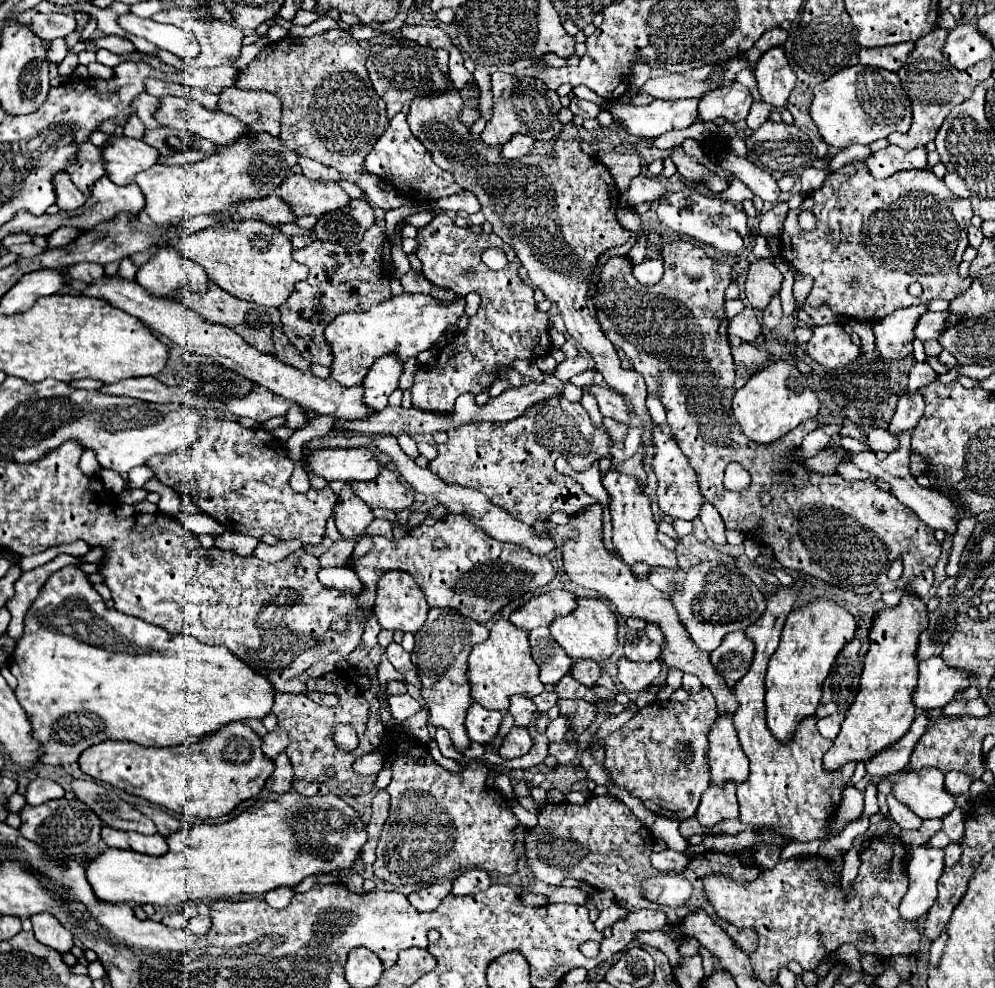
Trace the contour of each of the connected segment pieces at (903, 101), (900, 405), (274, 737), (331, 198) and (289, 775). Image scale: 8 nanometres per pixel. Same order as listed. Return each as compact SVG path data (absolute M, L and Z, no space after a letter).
M857 64L835 72L817 84L813 92L811 118L823 140L833 148L847 148L851 144L867 146L879 138L887 138L891 132L907 132L911 126L911 102L905 98L895 72Z
M917 392L901 394L897 402L897 412L889 426L889 432L893 436L899 436L905 430L913 430L921 414L923 414L923 398Z
M277 726L273 732L267 732L263 736L263 754L267 754L267 758L275 758L279 752L283 752L289 744L289 736L287 732Z
M291 174L279 184L279 196L295 216L323 216L347 204L349 196L327 180L311 180L305 174Z
M287 752L279 754L275 758L275 772L273 776L265 782L265 788L269 792L277 792L277 794L283 794L283 792L289 792L291 790L291 782L293 782L293 766L291 766L291 760L287 756Z

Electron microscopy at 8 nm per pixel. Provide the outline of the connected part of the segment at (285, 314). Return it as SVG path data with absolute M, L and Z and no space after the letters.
M373 224L363 234L363 240L355 246L315 238L307 248L295 250L293 258L309 268L309 276L303 282L295 284L293 294L285 304L279 306L283 332L305 360L321 366L331 366L333 354L323 328L343 312L361 312L391 298L391 242L387 240L385 232L377 224Z

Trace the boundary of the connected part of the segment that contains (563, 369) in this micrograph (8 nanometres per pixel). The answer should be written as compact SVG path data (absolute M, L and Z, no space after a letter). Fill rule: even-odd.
M583 356L567 358L567 360L563 360L563 362L557 364L557 368L551 372L551 376L557 378L557 380L561 380L561 382L565 384L565 382L569 382L571 376L575 376L575 374L587 370L587 368L593 368L593 366L595 366L595 364L593 364L591 358L583 358Z

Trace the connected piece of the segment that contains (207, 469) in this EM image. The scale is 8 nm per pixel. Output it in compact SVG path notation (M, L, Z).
M223 420L223 424L207 424L207 428L203 428L203 436L199 436L199 444L173 452L171 456L155 456L155 460L147 460L147 464L153 468L157 480L171 486L179 496L187 494L201 512L221 522L227 530L249 534L253 538L273 534L283 540L299 538L303 544L319 544L325 534L325 522L335 508L335 492L331 488L311 488L307 494L293 492L289 486L293 464L287 456L287 450L283 450L283 444L263 428L247 430L235 420Z

